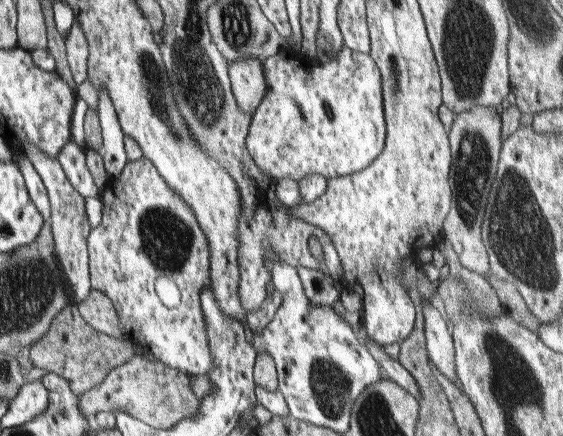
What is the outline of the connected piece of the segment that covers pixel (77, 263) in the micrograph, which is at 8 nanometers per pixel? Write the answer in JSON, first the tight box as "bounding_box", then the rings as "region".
{"bounding_box":[23,143,92,305],"region":[[[23,143],[27,150],[27,157],[33,164],[33,168],[41,177],[48,193],[51,215],[51,231],[53,232],[53,241],[55,242],[55,255],[61,262],[63,274],[67,278],[67,286],[69,286],[69,294],[71,294],[71,302],[79,305],[81,300],[87,298],[87,294],[92,289],[90,285],[89,273],[89,254],[87,249],[87,237],[91,231],[91,224],[87,218],[87,209],[85,208],[85,198],[69,184],[66,174],[62,169],[62,165],[53,157],[49,157],[47,153],[39,151],[35,145],[31,143]]]}

